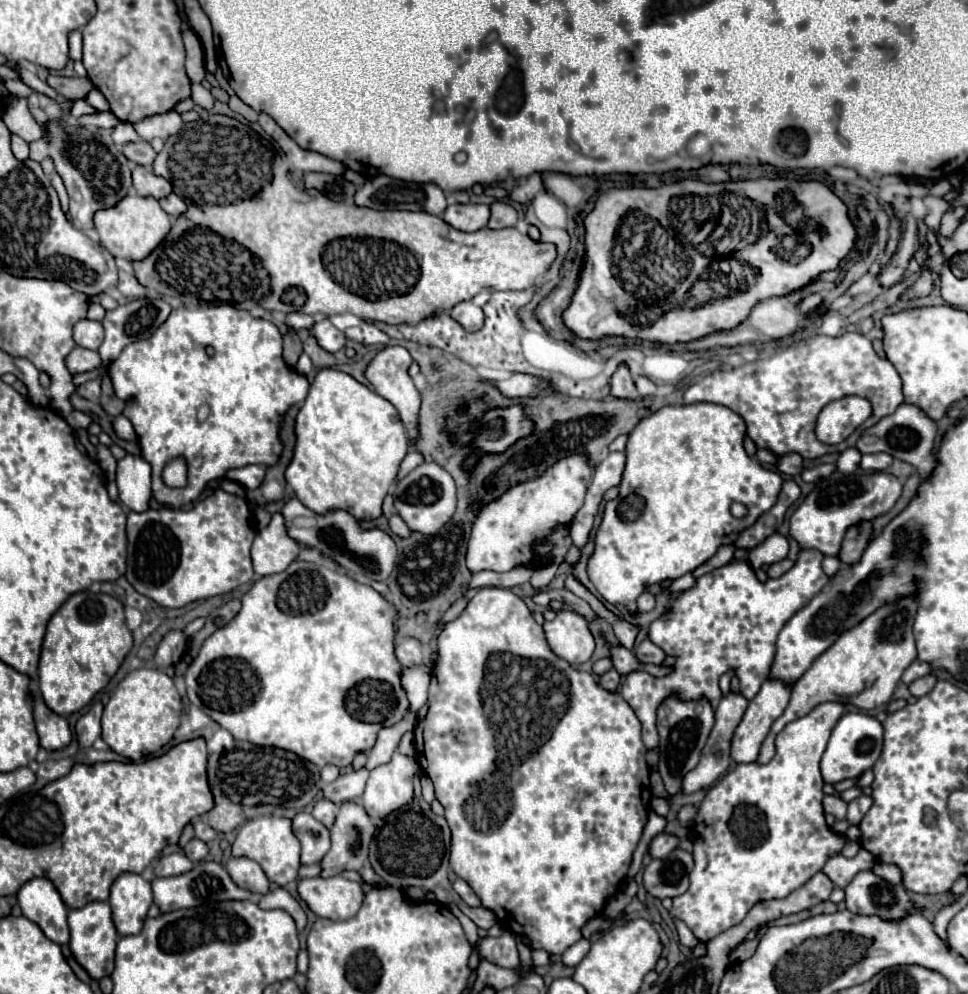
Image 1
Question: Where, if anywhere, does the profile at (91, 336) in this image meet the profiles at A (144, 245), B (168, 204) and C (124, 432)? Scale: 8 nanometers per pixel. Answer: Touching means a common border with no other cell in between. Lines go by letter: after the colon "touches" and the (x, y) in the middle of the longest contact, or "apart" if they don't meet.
A: apart
B: apart
C: apart

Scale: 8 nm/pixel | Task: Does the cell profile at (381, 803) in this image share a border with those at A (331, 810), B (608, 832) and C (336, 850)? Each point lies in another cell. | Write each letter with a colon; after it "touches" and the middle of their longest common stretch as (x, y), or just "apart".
A: apart
B: touches (418, 764)
C: touches (366, 811)

